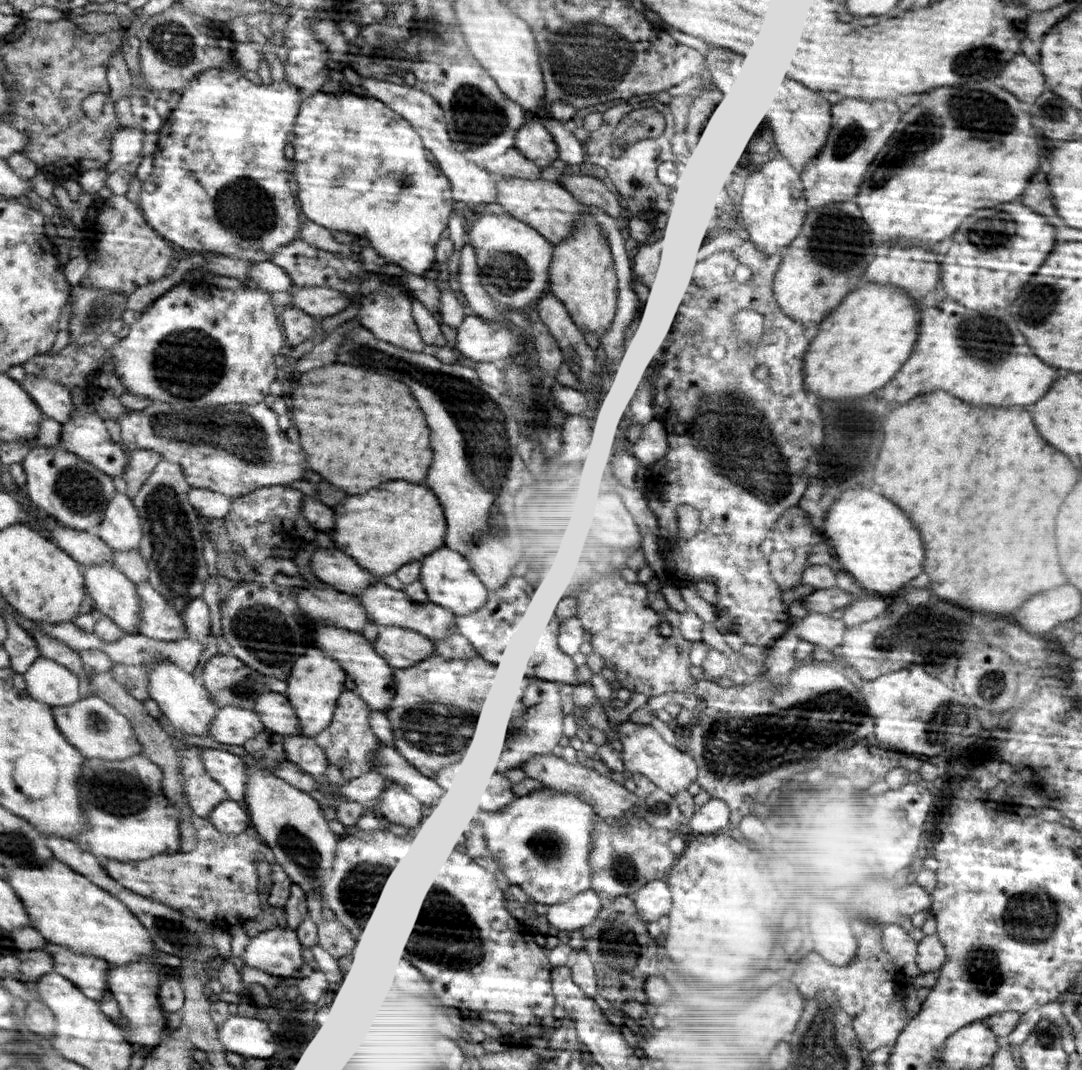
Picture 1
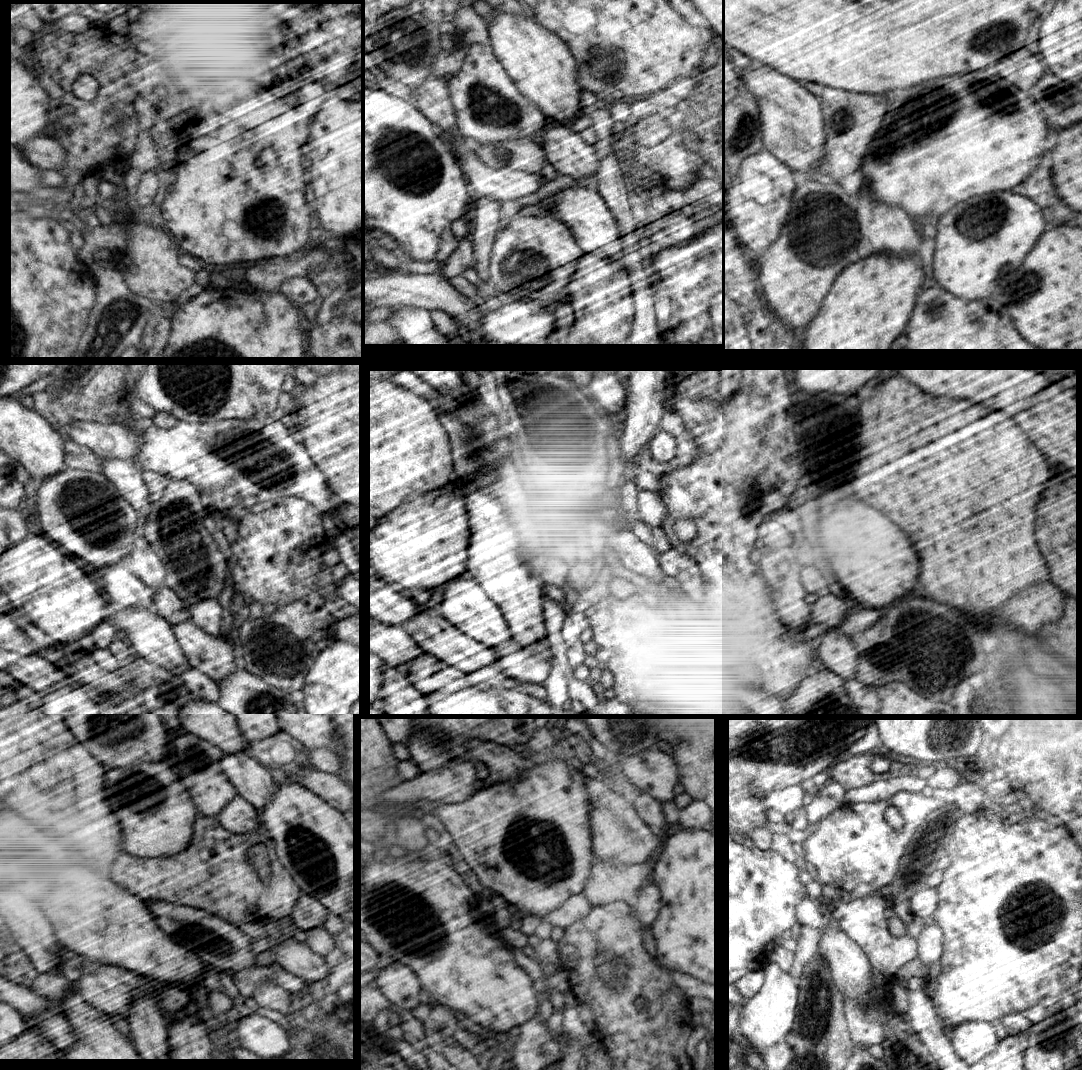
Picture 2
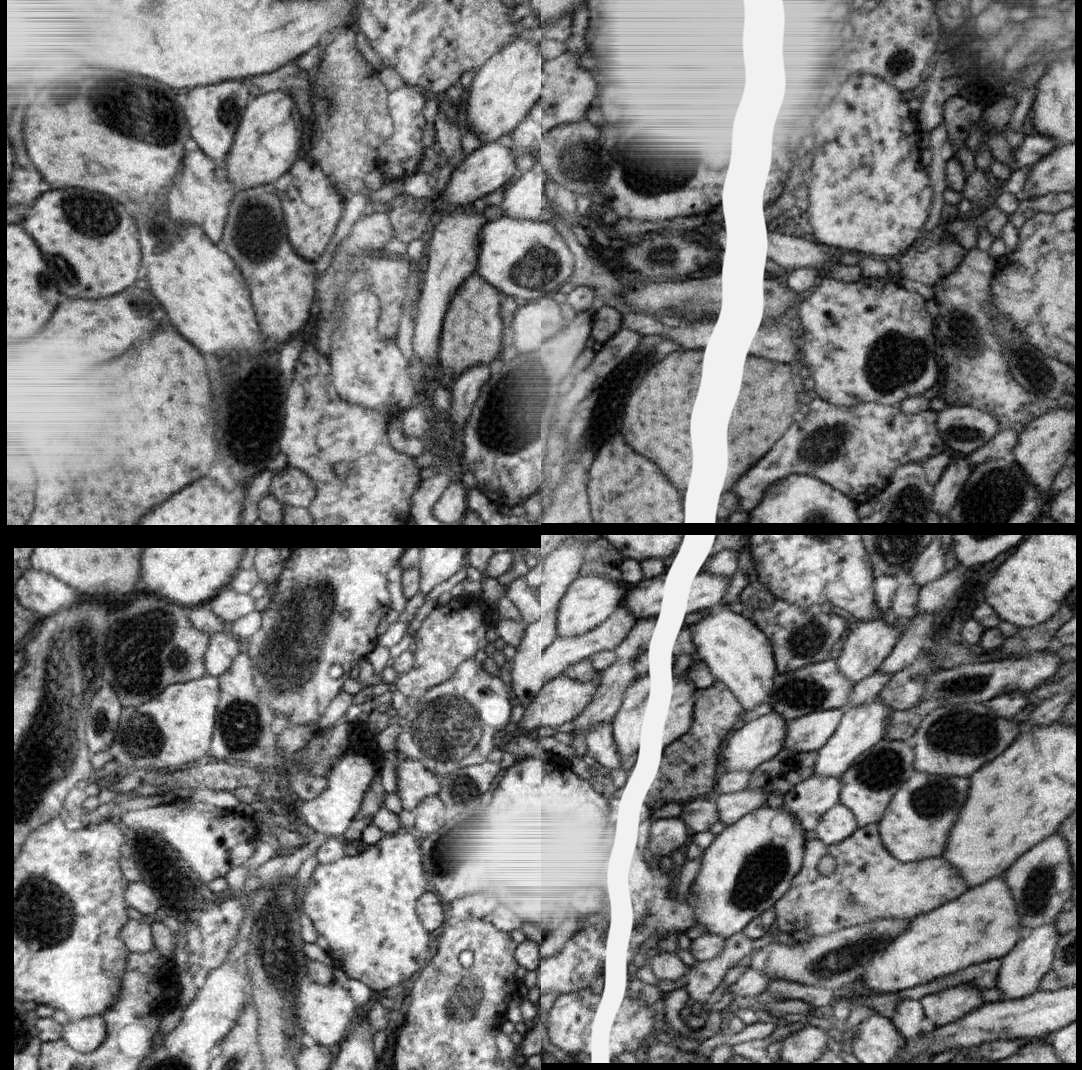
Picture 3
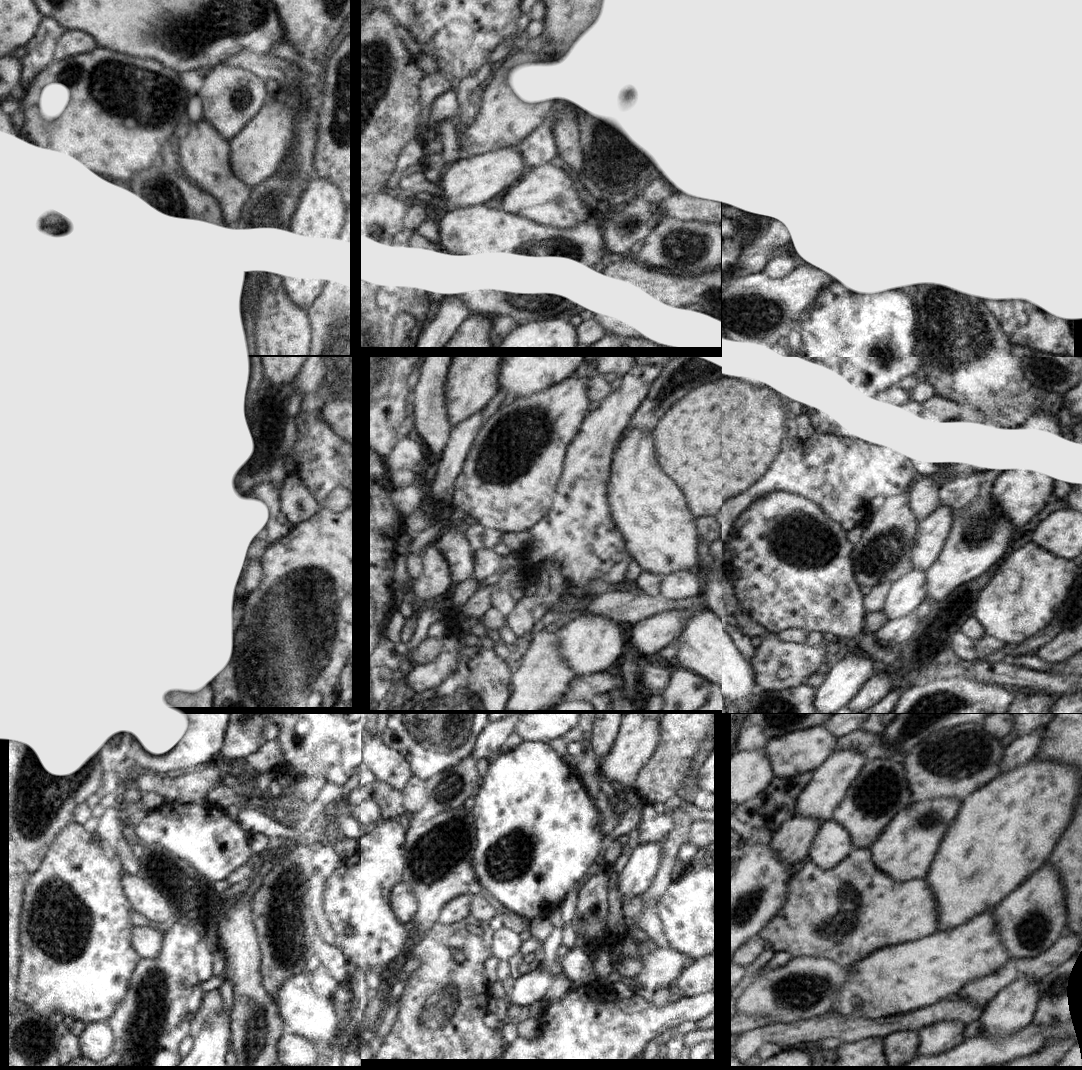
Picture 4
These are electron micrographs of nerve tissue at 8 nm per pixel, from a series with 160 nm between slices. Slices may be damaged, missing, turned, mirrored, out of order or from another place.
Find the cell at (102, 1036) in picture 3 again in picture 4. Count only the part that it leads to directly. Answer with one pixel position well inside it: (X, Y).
(97, 1043)

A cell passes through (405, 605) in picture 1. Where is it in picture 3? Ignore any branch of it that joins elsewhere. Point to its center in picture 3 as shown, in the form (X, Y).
(567, 650)

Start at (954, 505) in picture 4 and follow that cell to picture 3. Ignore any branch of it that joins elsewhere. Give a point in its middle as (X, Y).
(1003, 444)

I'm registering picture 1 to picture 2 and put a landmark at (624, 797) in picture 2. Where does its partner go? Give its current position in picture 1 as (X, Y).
(642, 796)

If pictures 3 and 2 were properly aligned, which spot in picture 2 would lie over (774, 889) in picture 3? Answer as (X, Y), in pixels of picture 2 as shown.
(305, 884)

